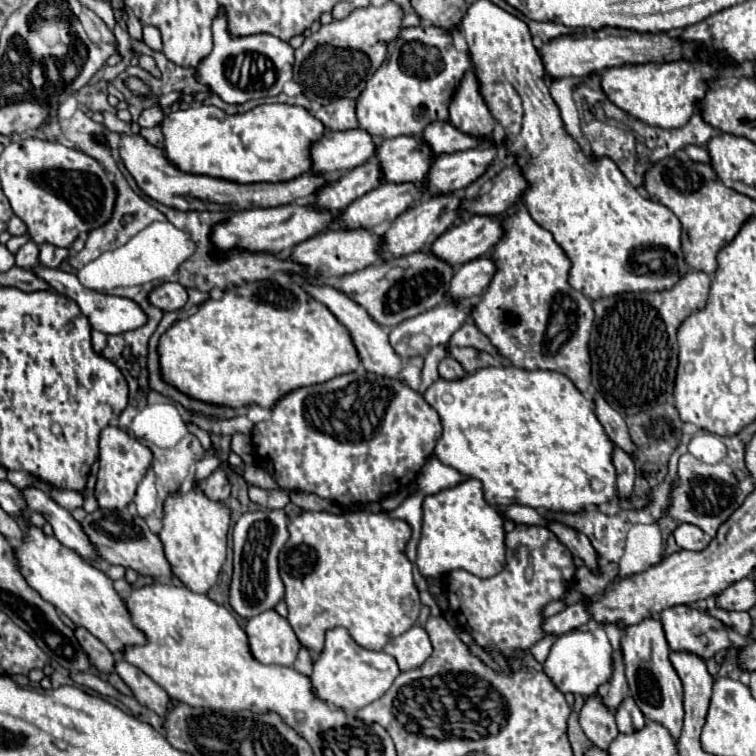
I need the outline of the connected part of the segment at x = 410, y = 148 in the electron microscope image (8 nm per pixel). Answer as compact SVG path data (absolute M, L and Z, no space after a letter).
M395 137L377 143L375 159L385 183L419 183L423 181L433 155L417 137Z

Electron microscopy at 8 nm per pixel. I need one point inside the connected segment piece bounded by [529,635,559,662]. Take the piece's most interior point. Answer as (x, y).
(540, 650)

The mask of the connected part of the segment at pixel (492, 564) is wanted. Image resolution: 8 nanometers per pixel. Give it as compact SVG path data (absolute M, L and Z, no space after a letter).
M465 479L455 487L443 489L423 499L423 529L417 545L417 569L423 577L439 577L453 569L465 569L477 577L493 577L505 567L505 529L503 517L483 499L483 487L477 479Z

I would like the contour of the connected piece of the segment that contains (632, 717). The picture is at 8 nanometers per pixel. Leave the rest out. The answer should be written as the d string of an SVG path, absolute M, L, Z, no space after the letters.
M631 697L623 699L621 705L615 709L615 721L621 733L633 733L645 725L645 717Z

